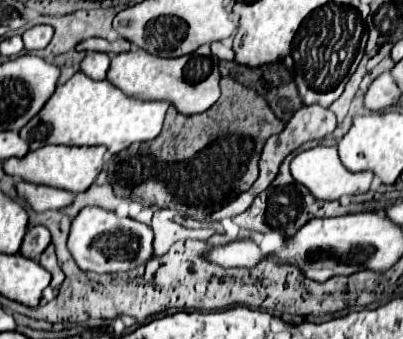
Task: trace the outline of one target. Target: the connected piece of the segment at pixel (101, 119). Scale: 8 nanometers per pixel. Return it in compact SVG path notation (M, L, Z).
M76 73L68 83L58 85L42 113L24 127L24 139L32 151L44 145L104 145L110 155L116 155L132 143L156 139L162 131L168 107L170 103L166 101L134 99L106 79L96 81L84 73Z

